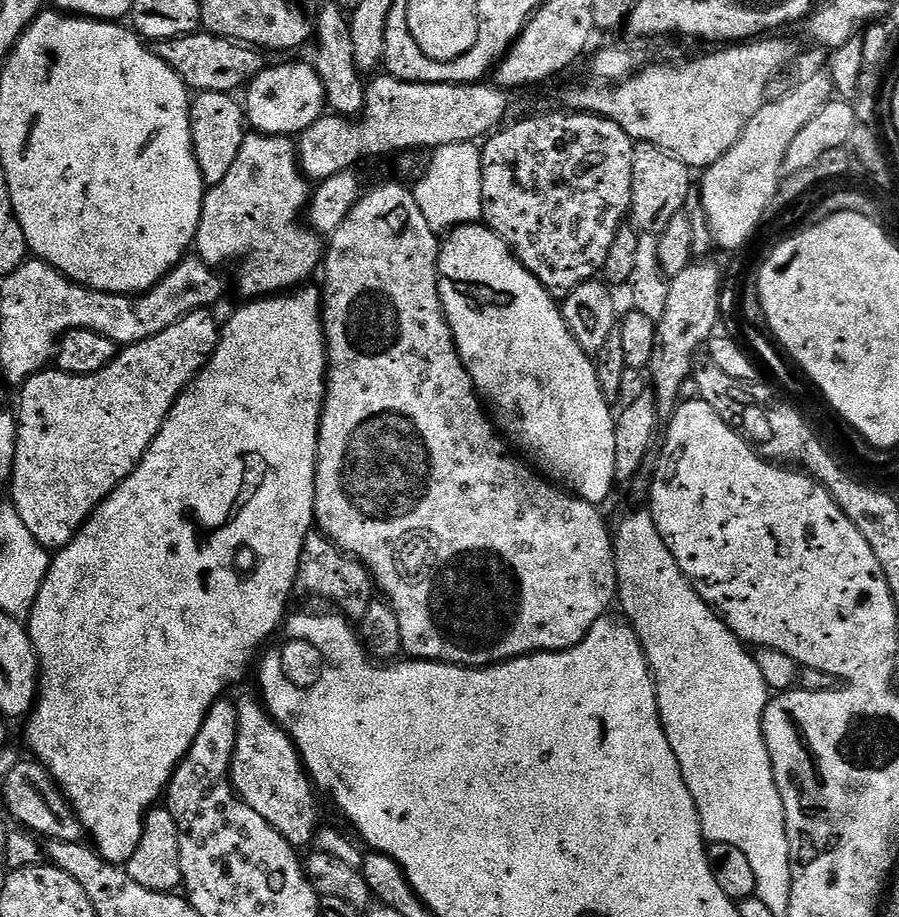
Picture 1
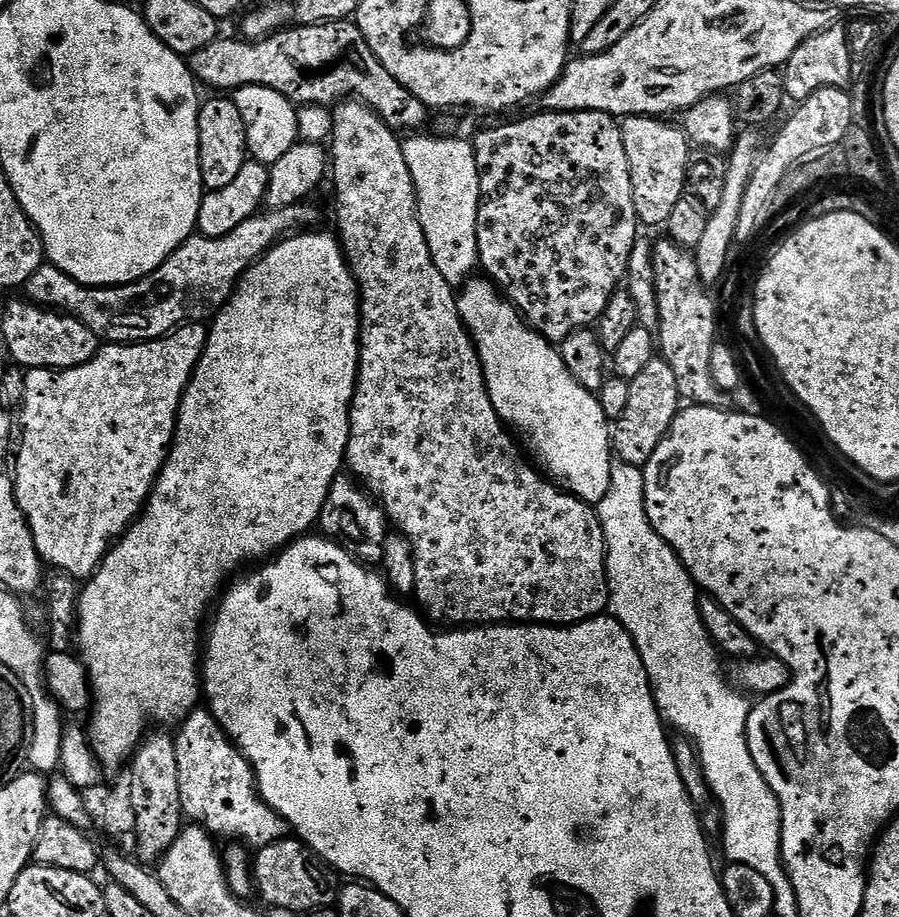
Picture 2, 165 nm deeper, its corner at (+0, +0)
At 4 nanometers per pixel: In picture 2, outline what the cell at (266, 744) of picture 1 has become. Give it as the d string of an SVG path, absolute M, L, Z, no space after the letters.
M206 708L192 711L178 726L174 742L178 763L179 794L187 819L194 821L215 837L228 836L227 839L245 842L256 850L272 845L289 835L290 829L285 820L261 798L257 790L256 772L240 749L229 739L227 732L213 717L212 712Z

